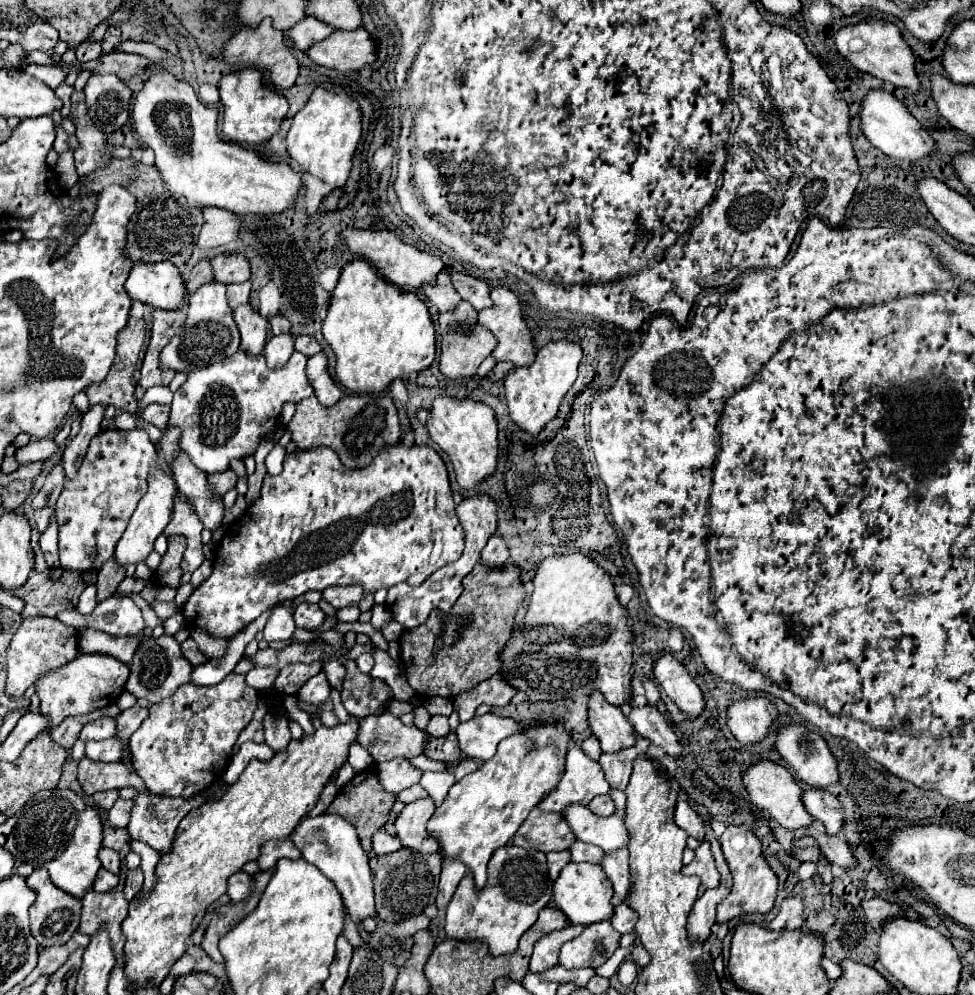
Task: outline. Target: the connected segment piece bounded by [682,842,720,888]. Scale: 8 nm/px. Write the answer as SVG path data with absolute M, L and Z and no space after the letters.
M702 842L698 848L696 848L696 856L694 860L682 868L682 874L684 876L698 876L702 886L706 888L716 888L718 882L720 882L720 876L716 872L716 866L714 866L714 858L712 858L712 852L710 852L710 844L708 842Z

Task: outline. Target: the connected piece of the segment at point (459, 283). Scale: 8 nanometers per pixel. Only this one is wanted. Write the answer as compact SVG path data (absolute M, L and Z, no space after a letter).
M448 268L448 274L450 274L450 280L452 280L456 292L462 296L462 300L470 302L476 310L492 306L490 296L488 296L490 288L488 288L488 284L484 280L476 280L476 278L472 278L468 274L460 274L460 272L452 270L452 268Z

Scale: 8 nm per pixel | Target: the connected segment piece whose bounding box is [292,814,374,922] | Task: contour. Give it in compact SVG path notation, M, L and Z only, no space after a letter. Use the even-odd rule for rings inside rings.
M320 814L316 818L304 818L296 826L292 842L302 852L306 862L314 864L324 876L328 876L336 884L354 922L360 922L366 916L374 916L374 890L372 890L368 856L364 854L352 824L348 824L340 816L328 816L328 814Z

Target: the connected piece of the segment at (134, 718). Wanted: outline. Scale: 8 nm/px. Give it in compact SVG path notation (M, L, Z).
M132 706L128 710L122 710L116 716L116 738L124 740L124 760L122 764L132 768L132 758L130 758L130 748L128 748L128 740L132 736L132 732L136 732L136 728L140 728L142 720L148 716L148 708L142 706Z

